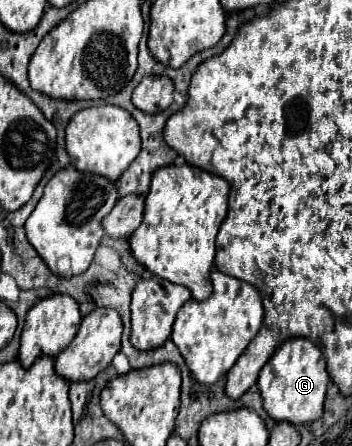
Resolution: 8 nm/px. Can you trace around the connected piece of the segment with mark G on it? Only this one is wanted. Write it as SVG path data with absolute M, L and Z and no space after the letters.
M290 338L278 346L278 350L272 354L272 358L260 370L258 390L262 394L264 410L268 412L268 416L272 416L276 422L290 422L294 426L302 426L302 424L312 424L322 418L328 382L330 382L330 376L326 372L326 360L324 360L320 348L306 338Z

